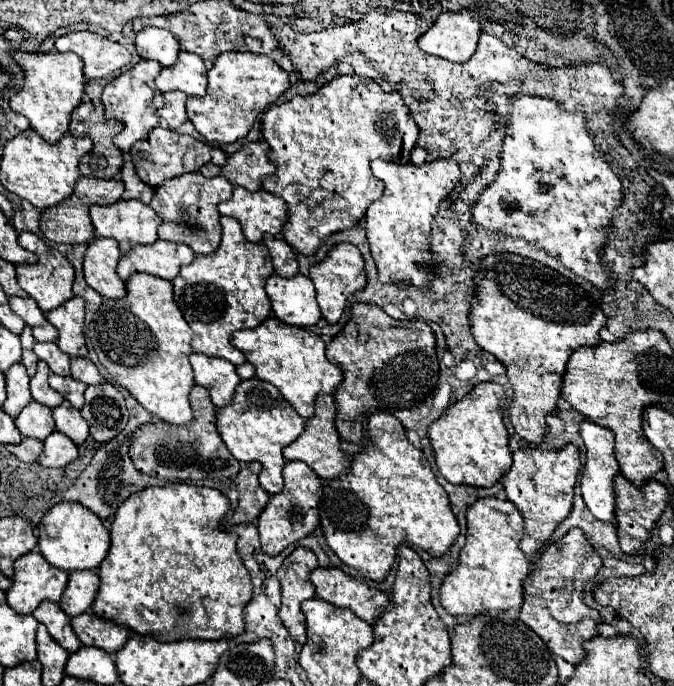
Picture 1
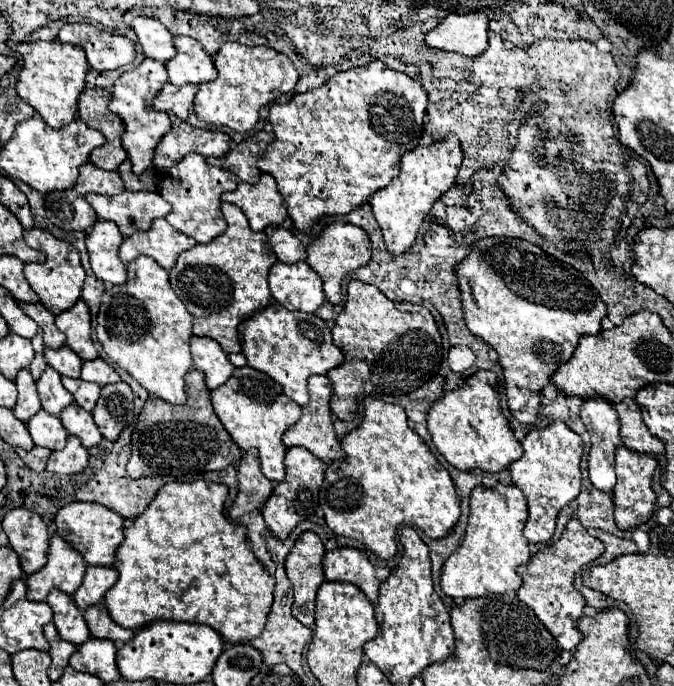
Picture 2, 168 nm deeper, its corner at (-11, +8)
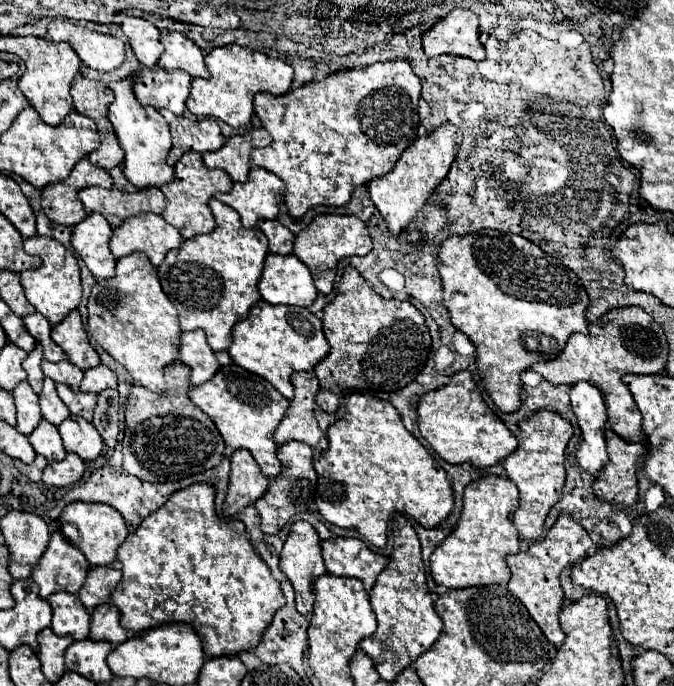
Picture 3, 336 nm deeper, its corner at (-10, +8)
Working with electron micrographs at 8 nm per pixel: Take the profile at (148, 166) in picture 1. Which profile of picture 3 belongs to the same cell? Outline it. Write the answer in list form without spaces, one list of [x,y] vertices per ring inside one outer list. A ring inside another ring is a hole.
[[[160,110],[160,114],[166,118],[166,122],[170,124],[170,132],[172,132],[174,146],[168,154],[170,166],[174,166],[180,160],[180,156],[188,150],[204,154],[204,152],[222,148],[224,136],[214,118],[188,120],[184,116],[174,116],[172,112],[166,112],[166,110]]]

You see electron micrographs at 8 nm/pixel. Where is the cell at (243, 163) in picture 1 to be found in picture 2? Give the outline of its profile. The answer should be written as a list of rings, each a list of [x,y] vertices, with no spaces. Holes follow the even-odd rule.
[[[263,130],[253,132],[241,144],[231,148],[231,152],[227,152],[227,156],[209,158],[207,162],[211,166],[219,166],[223,170],[233,172],[243,182],[255,184],[255,182],[259,182],[259,176],[261,176],[261,170],[257,168],[257,160],[267,152],[267,146],[271,140],[273,140],[273,136]]]

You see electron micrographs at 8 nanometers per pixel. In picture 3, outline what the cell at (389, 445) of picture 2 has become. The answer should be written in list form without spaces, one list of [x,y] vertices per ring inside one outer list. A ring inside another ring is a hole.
[[[352,392],[344,398],[344,416],[328,432],[328,450],[314,460],[318,474],[316,504],[326,522],[354,528],[364,540],[382,548],[392,514],[416,518],[424,528],[436,528],[454,508],[452,484],[428,450],[404,428],[390,402]]]

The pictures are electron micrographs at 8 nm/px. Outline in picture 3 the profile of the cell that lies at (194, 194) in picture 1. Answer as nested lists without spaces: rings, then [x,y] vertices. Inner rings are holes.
[[[186,152],[178,164],[174,166],[176,180],[170,184],[164,184],[160,190],[166,196],[166,208],[160,214],[168,224],[172,224],[182,238],[192,238],[198,234],[208,234],[214,230],[216,222],[208,208],[208,200],[214,196],[214,192],[230,192],[232,180],[226,176],[226,172],[210,170],[202,164],[202,158],[198,152]]]

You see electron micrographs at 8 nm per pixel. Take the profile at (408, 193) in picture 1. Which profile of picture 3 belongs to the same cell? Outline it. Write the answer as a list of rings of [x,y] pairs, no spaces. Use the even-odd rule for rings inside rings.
[[[444,122],[434,132],[426,134],[422,138],[416,138],[402,152],[402,156],[396,162],[396,166],[392,168],[392,172],[378,176],[378,178],[372,178],[368,182],[370,198],[378,206],[380,214],[384,216],[388,230],[392,234],[398,234],[416,216],[416,212],[426,204],[432,190],[448,174],[456,152],[458,152],[458,128],[450,122]]]

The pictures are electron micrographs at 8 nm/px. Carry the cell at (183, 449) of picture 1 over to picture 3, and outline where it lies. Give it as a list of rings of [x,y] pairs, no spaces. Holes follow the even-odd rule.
[[[174,362],[164,368],[164,394],[150,392],[138,384],[132,386],[126,400],[124,430],[124,472],[146,482],[174,482],[214,468],[224,456],[224,440],[214,422],[188,400],[190,368]]]

